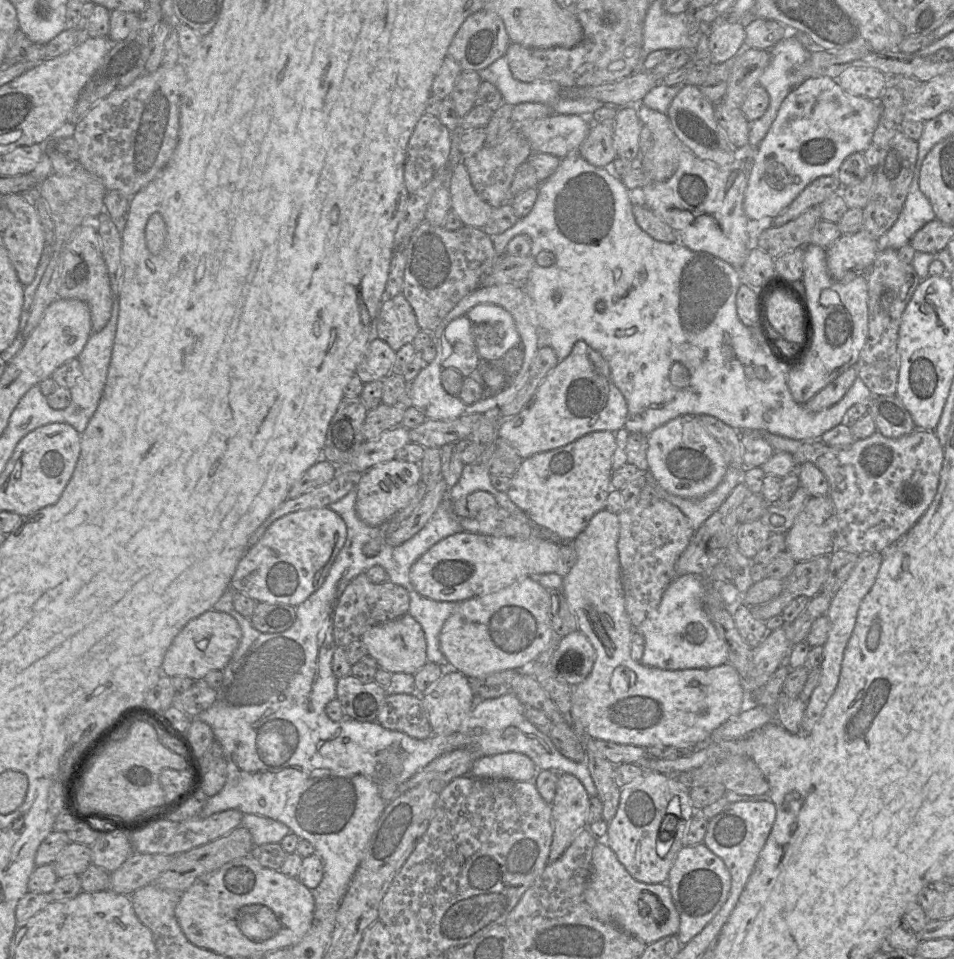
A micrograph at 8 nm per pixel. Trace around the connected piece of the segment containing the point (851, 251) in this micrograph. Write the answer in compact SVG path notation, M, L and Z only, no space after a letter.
M860 229L843 234L826 248L826 263L830 277L838 282L867 274L878 253L877 239Z

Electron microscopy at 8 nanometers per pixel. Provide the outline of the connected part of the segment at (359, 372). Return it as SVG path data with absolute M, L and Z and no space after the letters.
M373 337L356 369L356 375L364 384L383 380L391 373L395 356L396 352L385 341Z

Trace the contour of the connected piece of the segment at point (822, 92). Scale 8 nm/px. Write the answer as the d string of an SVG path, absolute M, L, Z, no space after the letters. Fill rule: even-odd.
M810 77L791 90L781 103L766 136L755 149L743 200L743 209L748 219L758 220L765 216L775 218L813 180L826 175L836 175L849 155L855 152L863 153L872 143L882 115L883 106L880 102L849 94L831 77Z

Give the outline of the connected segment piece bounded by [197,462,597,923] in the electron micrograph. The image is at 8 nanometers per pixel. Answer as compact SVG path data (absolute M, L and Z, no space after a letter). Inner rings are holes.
M481 463L465 464L458 482L449 488L447 498L440 503L434 515L418 533L399 546L385 544L376 556L367 557L363 553L363 546L381 535L384 526L370 526L359 518L356 511L357 491L353 489L340 500L328 505L345 521L347 538L323 584L296 607L296 620L288 630L281 633L262 633L256 630L249 618L235 610L233 605L235 591L231 587L227 588L213 607L216 611L228 613L238 622L242 638L231 660L223 669L223 682L217 691L216 701L197 716L211 727L215 739L224 748L224 759L227 762L225 785L220 792L208 798L203 810L197 816L207 818L229 809L241 811L243 813L241 826L251 833L254 846L280 843L290 832L295 833L299 839L311 842L324 868L320 884L312 890L315 900L312 923L315 919L324 921L326 917L337 914L377 821L388 803L398 795L399 786L444 753L459 748L470 748L479 755L522 753L528 756L540 771L551 770L574 775L583 784L589 797L597 796L597 789L586 763L564 757L549 736L526 719L524 716L526 706L513 692L484 700L474 696L473 709L457 731L449 735L432 734L425 739L416 739L405 733L386 729L377 721L360 722L345 717L340 722L334 722L326 714L326 705L336 699L338 680L332 670L333 655L337 648L333 638L335 610L348 584L373 566L383 567L388 574L388 580L404 587L409 593L408 614L422 627L426 639L427 661L440 666L448 663L440 650L439 635L445 621L458 603L435 601L422 596L413 588L409 573L411 566L437 542L463 531L460 518L453 511L452 501L466 498L476 491L489 492L500 507L512 514L524 513L510 500L507 492L498 491L493 487L491 474Z

